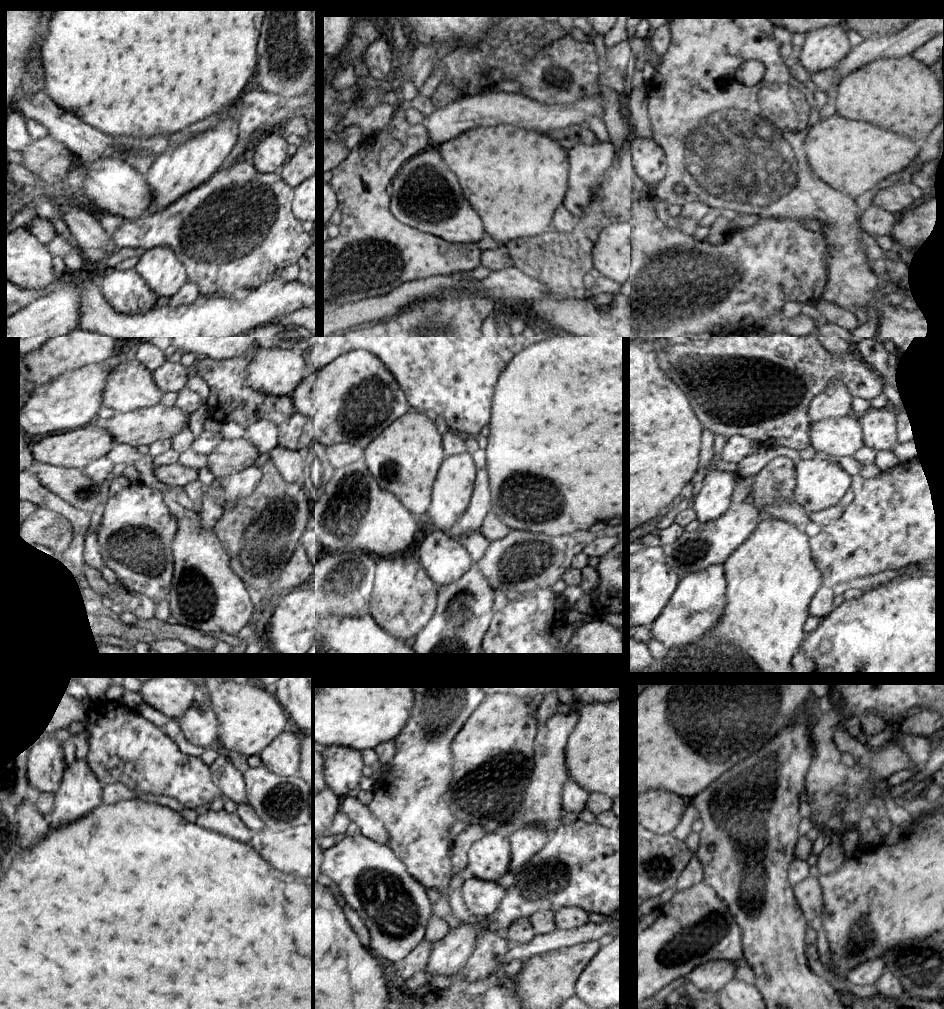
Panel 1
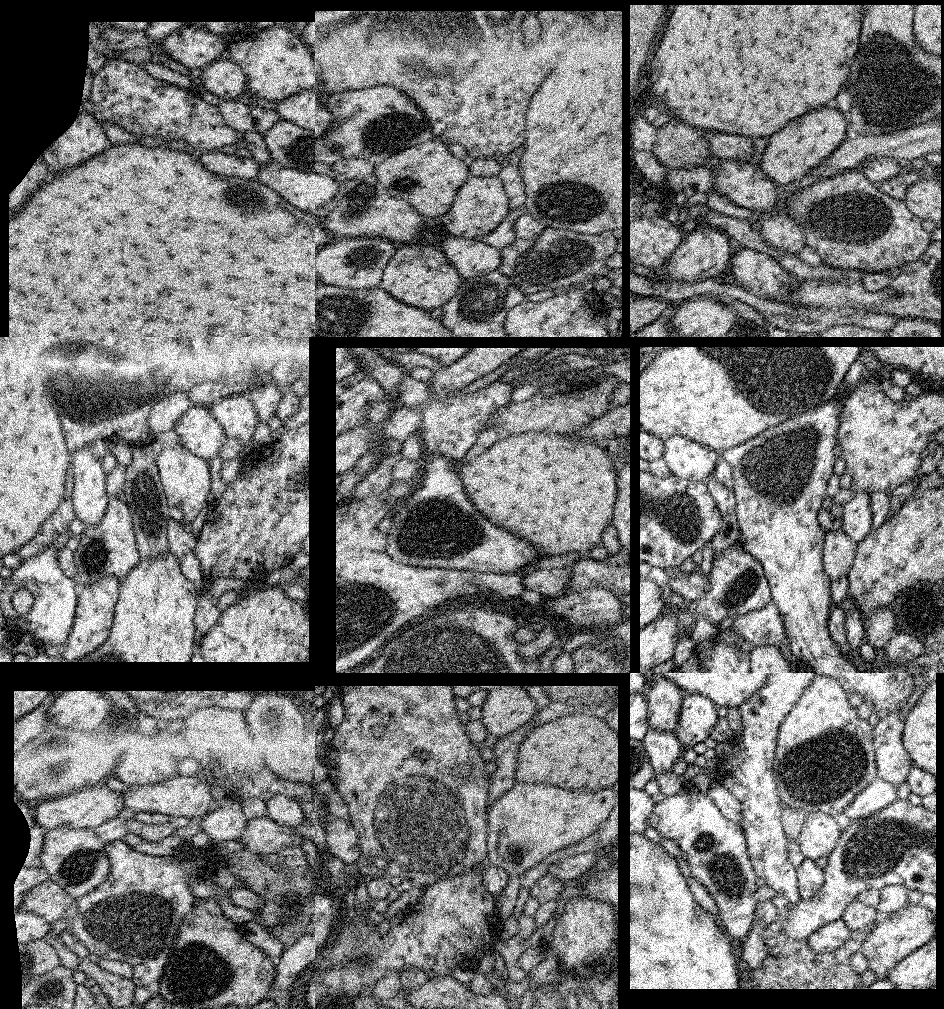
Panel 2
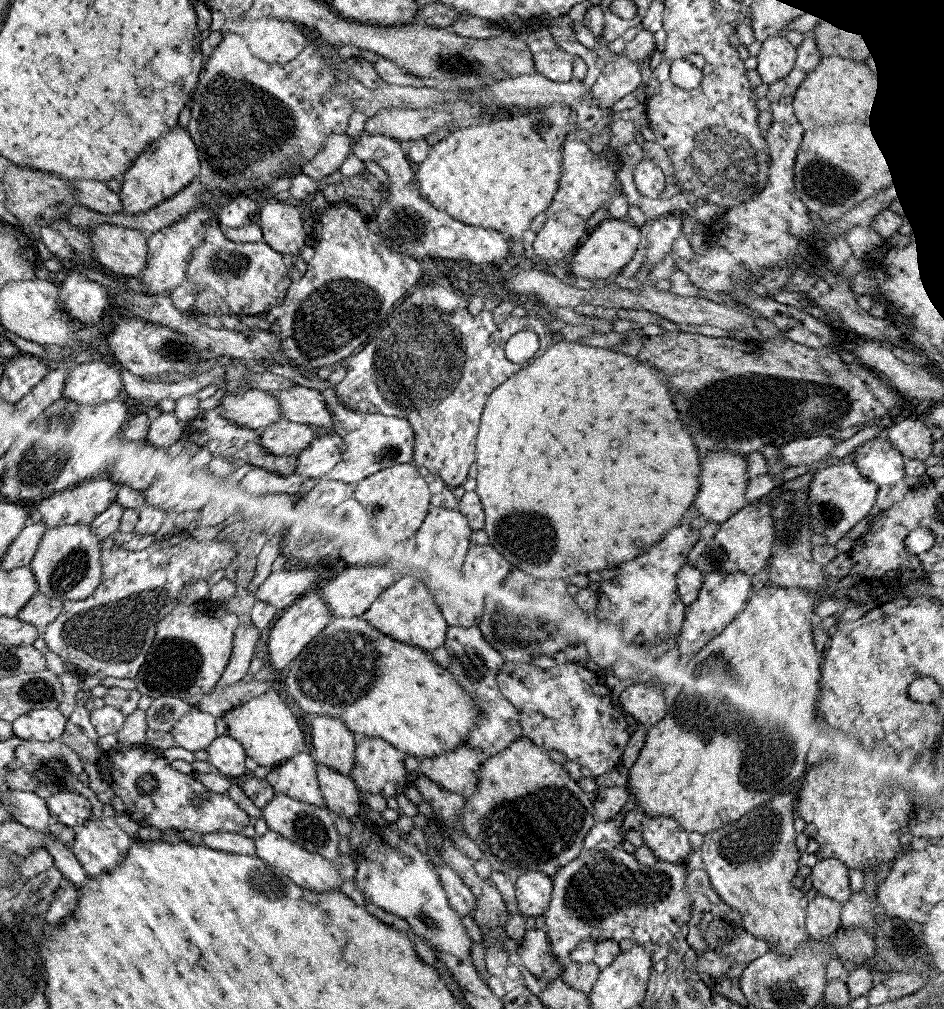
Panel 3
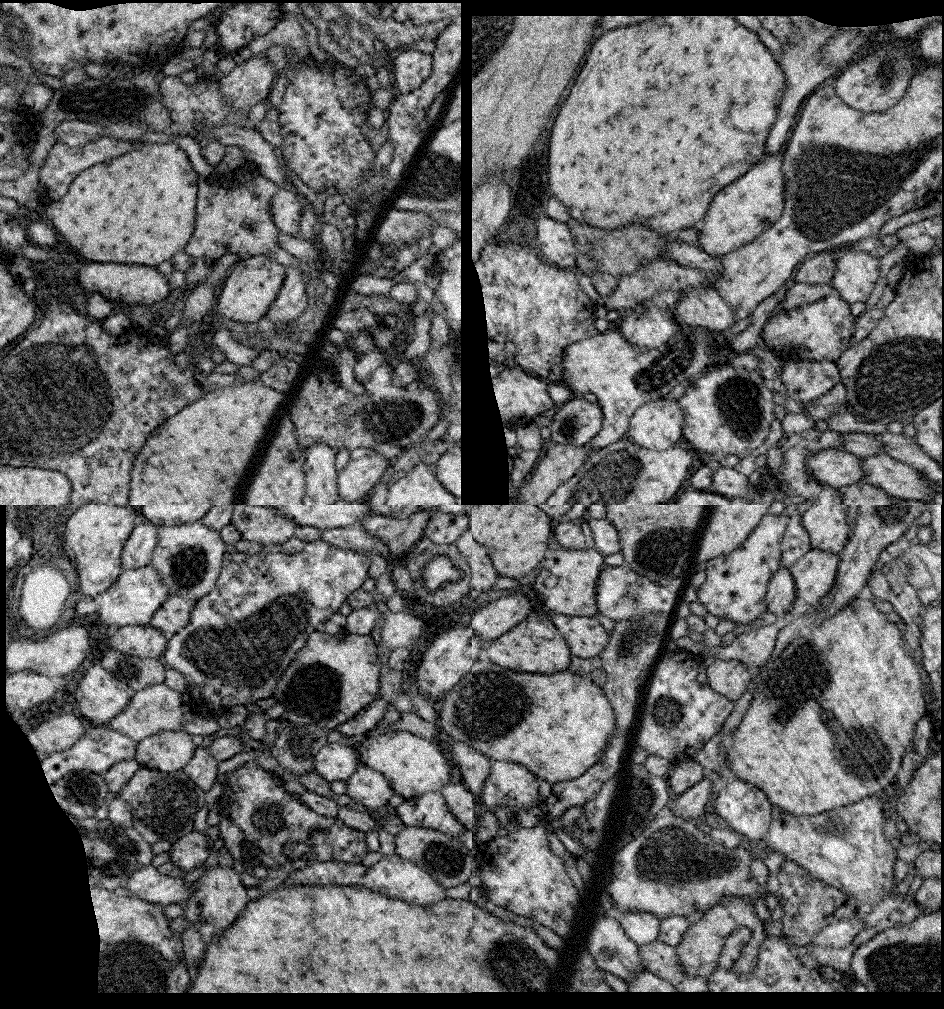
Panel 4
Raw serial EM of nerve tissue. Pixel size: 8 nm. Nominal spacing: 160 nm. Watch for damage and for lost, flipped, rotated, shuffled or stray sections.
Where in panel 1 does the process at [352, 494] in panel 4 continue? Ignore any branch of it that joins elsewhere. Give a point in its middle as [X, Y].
[833, 402]

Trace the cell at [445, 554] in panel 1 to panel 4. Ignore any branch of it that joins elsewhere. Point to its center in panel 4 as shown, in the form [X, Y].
[586, 637]

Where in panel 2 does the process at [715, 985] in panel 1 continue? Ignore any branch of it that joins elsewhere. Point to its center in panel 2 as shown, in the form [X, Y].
[768, 628]

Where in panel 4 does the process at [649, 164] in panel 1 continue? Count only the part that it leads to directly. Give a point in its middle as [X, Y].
[286, 208]

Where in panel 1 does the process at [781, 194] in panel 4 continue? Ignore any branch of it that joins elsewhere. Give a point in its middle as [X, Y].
[178, 171]

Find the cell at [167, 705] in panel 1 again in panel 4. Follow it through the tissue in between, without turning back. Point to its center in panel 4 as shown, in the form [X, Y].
[336, 762]

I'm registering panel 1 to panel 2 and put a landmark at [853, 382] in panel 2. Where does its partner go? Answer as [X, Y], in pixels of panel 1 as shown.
[809, 736]

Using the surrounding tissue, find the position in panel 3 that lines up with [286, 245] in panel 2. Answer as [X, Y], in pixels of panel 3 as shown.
[306, 936]

